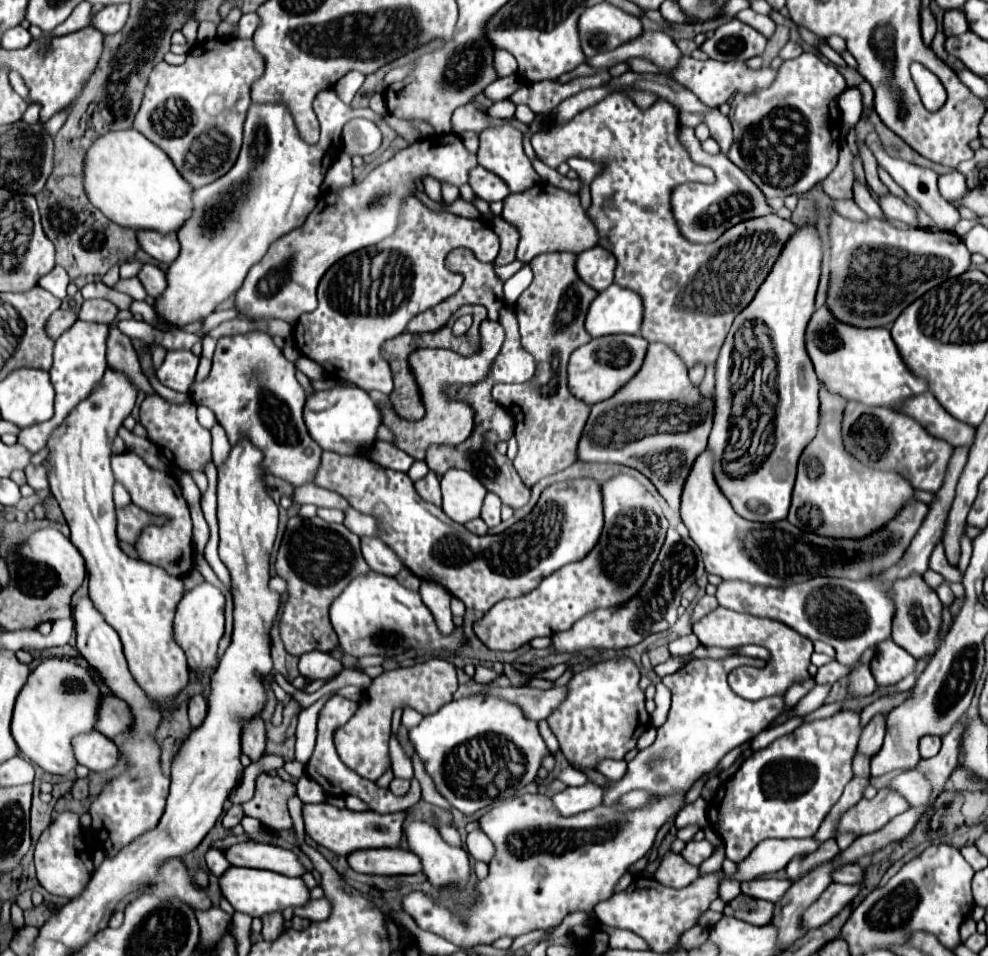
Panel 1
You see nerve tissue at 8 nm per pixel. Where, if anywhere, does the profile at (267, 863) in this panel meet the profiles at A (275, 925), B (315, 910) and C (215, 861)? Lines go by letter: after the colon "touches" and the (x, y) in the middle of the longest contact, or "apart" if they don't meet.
A: apart
B: apart
C: touches (226, 858)

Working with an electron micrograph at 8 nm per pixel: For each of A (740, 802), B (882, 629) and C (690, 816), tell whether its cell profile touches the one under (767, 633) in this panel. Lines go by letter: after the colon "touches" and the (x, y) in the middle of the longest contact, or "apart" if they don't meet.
A: apart
B: touches (767, 617)
C: apart

